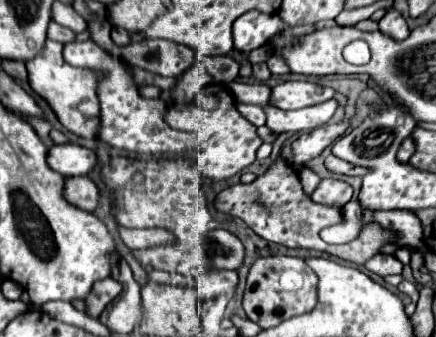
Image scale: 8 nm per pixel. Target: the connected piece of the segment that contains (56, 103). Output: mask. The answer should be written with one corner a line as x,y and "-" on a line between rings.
46,40
42,52
38,52
32,60
26,62
28,82
36,94
40,94
56,112
58,120
74,134
84,138
96,136
96,116
100,114
98,94
96,88
104,78
104,72
90,70
90,68
76,68
64,62
62,58
62,44
56,40

